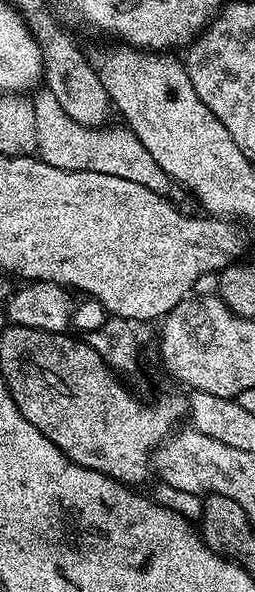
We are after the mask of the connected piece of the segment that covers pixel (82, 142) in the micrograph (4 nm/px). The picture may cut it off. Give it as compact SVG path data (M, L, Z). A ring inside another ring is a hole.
M46 89L34 96L34 115L37 130L37 155L51 167L65 171L96 171L97 174L117 175L118 178L141 183L157 194L168 194L172 181L157 165L157 161L145 150L144 144L126 127L107 129L81 125L70 119L57 101L56 96Z

